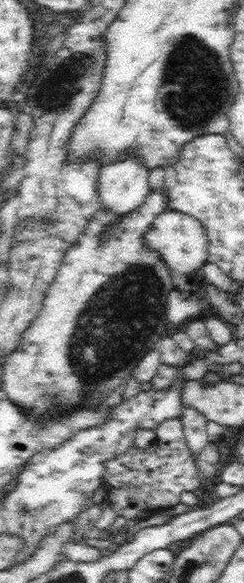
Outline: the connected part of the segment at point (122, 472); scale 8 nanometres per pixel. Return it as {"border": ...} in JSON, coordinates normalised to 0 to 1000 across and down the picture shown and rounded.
{"border":[[[734,715],[660,724],[627,741],[635,751],[602,768],[578,772],[545,762],[512,779],[430,792],[430,816],[410,835],[430,839],[430,854],[410,864],[451,866],[480,885],[516,892],[582,892],[652,871],[709,871],[742,863],[734,849],[746,844],[791,844],[824,830],[824,813],[766,768]]]}

